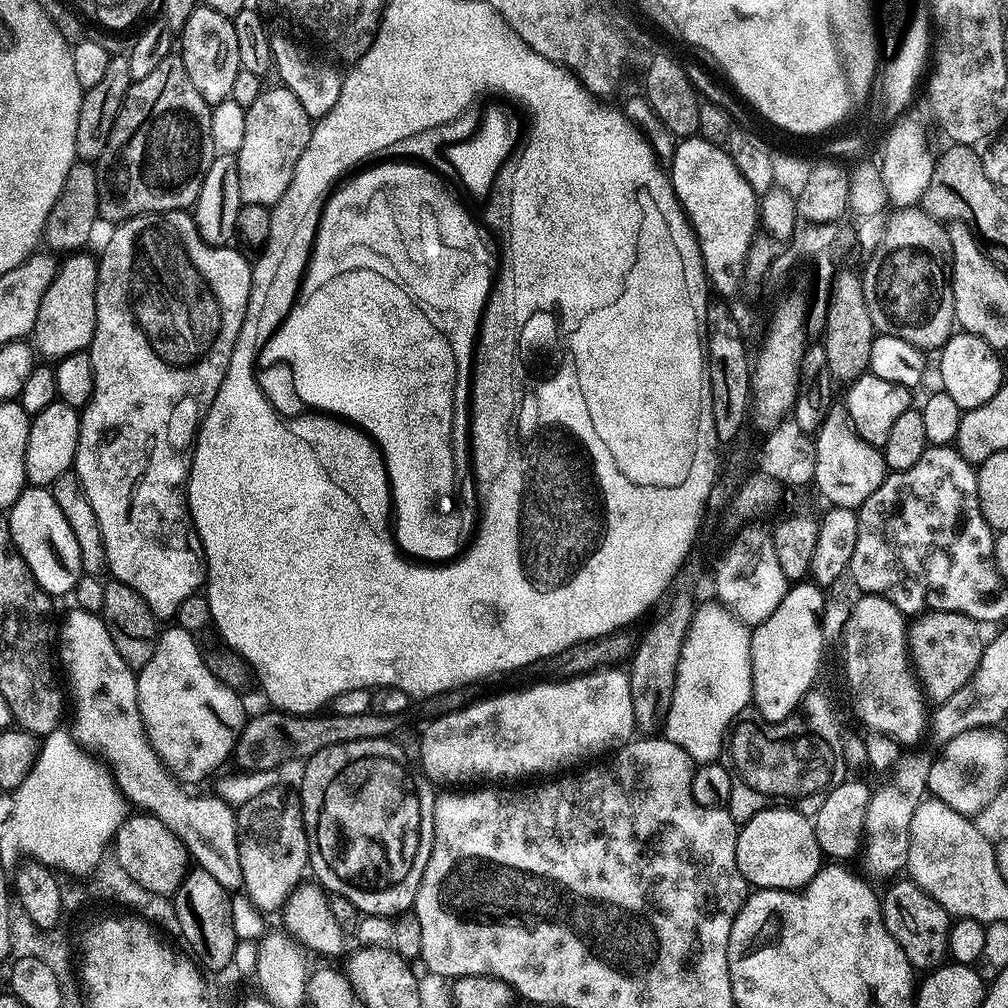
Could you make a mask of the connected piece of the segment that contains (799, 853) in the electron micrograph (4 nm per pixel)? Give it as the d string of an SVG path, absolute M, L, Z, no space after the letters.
M769 806L739 825L736 857L742 878L753 889L781 888L783 892L803 890L820 872L822 853L814 826L796 806Z

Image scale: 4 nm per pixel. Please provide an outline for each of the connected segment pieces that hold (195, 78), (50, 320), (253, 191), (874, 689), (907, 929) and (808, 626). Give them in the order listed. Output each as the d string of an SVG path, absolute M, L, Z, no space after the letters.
M200 4L191 12L186 26L180 30L180 36L182 38L180 40L179 37L178 48L183 58L183 65L186 66L190 82L194 83L202 98L210 106L229 99L235 75L241 68L233 19Z
M80 250L59 261L56 277L50 282L38 306L36 321L32 323L31 343L45 361L55 362L75 352L83 352L91 345L96 329L96 287L98 286L98 260Z
M283 86L265 87L260 97L246 110L246 135L242 146L235 152L238 166L238 190L245 204L276 204L290 178L294 178L294 166L310 142L314 121L302 110L302 102L294 98L291 90Z
M871 594L857 595L857 600L851 601L849 618L846 620L842 633L844 640L844 676L848 679L848 692L852 695L852 708L856 716L865 724L865 729L883 733L901 746L916 746L920 734L926 730L926 708L908 670L907 652L912 655L912 668L920 679L926 695L932 702L950 698L954 690L958 690L968 680L972 679L974 670L984 653L985 637L980 637L981 625L977 621L957 612L929 612L917 615L916 620L908 628L908 640L904 630L905 613L899 612L892 603L881 596Z
M897 879L891 885L893 888L888 893L883 893L882 896L886 930L890 930L894 942L898 942L898 946L902 946L902 954L906 954L906 958L912 964L913 969L931 970L939 968L945 963L948 956L950 915L930 894L920 889L912 880L900 879Z
M792 586L787 589L787 596L765 621L755 625L754 635L750 642L750 662L752 663L752 690L754 708L769 724L777 724L796 711L798 702L804 693L813 691L812 676L820 672L820 640L822 641L821 611L822 592L815 586Z

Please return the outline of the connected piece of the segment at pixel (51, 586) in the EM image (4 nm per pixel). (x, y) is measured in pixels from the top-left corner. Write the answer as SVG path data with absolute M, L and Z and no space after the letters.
M44 486L25 487L18 502L14 502L14 506L7 509L6 519L12 544L18 550L18 554L22 554L26 566L30 566L30 574L34 574L38 586L42 586L42 590L53 598L64 596L67 592L69 595L81 578L82 558L78 554L78 541L74 539L74 533L70 531L70 526L66 523L66 517L62 515L58 502L54 502L51 491Z

